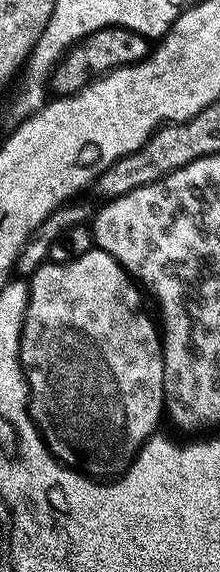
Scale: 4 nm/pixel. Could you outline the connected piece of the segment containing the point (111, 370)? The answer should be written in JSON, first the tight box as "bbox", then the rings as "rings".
{"bbox":[21,249,167,481],"rings":[[[96,249],[85,253],[85,257],[72,263],[55,262],[46,262],[29,279],[31,296],[21,337],[21,361],[23,362],[23,371],[27,375],[31,420],[47,443],[47,448],[63,466],[79,472],[80,475],[89,475],[96,481],[111,481],[122,476],[135,464],[135,459],[141,453],[141,449],[160,430],[159,422],[165,419],[167,390],[165,389],[165,361],[163,360],[161,331],[156,320],[154,323],[150,313],[143,308],[144,292],[141,290],[140,284],[128,275],[127,270],[109,253]]]}

